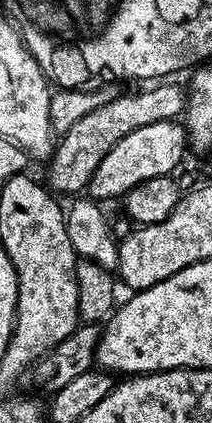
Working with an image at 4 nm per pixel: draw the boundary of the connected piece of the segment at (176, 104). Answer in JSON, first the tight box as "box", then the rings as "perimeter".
{"box":[45,81,186,197],"perimeter":[[[162,81],[147,87],[150,87],[147,91],[134,91],[131,95],[115,94],[107,103],[92,109],[92,113],[80,117],[76,125],[61,132],[54,153],[48,160],[50,168],[46,171],[45,182],[51,192],[59,196],[70,195],[69,197],[85,192],[96,169],[100,169],[100,161],[108,157],[108,149],[112,149],[120,137],[128,137],[132,129],[140,129],[156,121],[177,120],[185,112],[186,91],[178,88],[174,81]]]}

